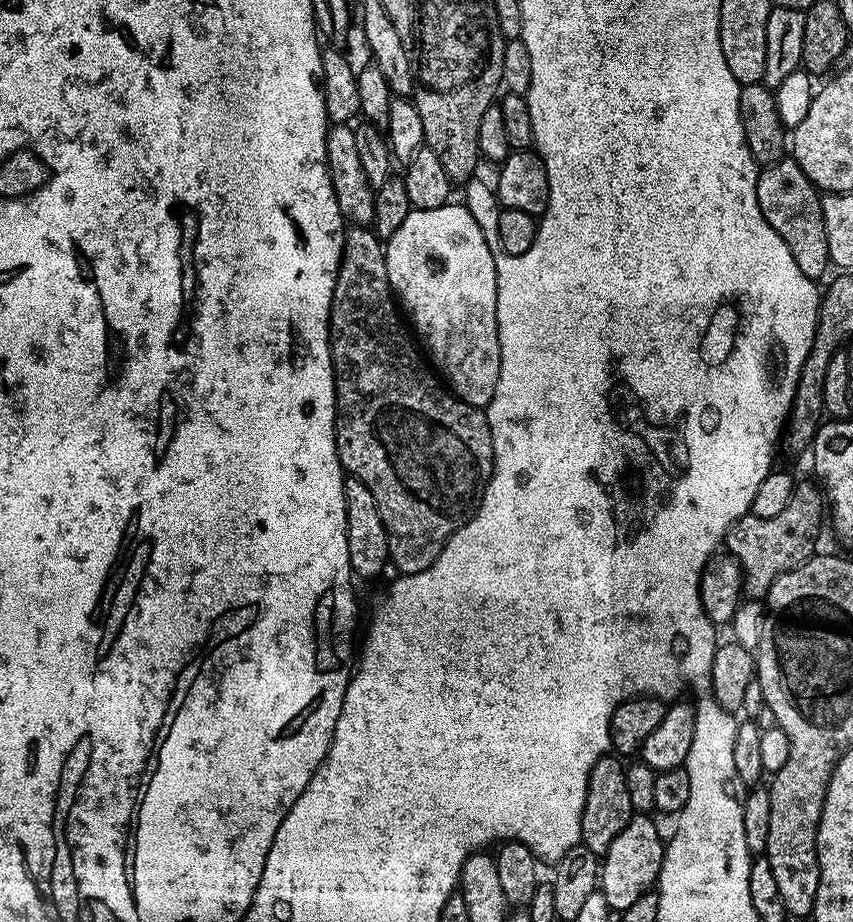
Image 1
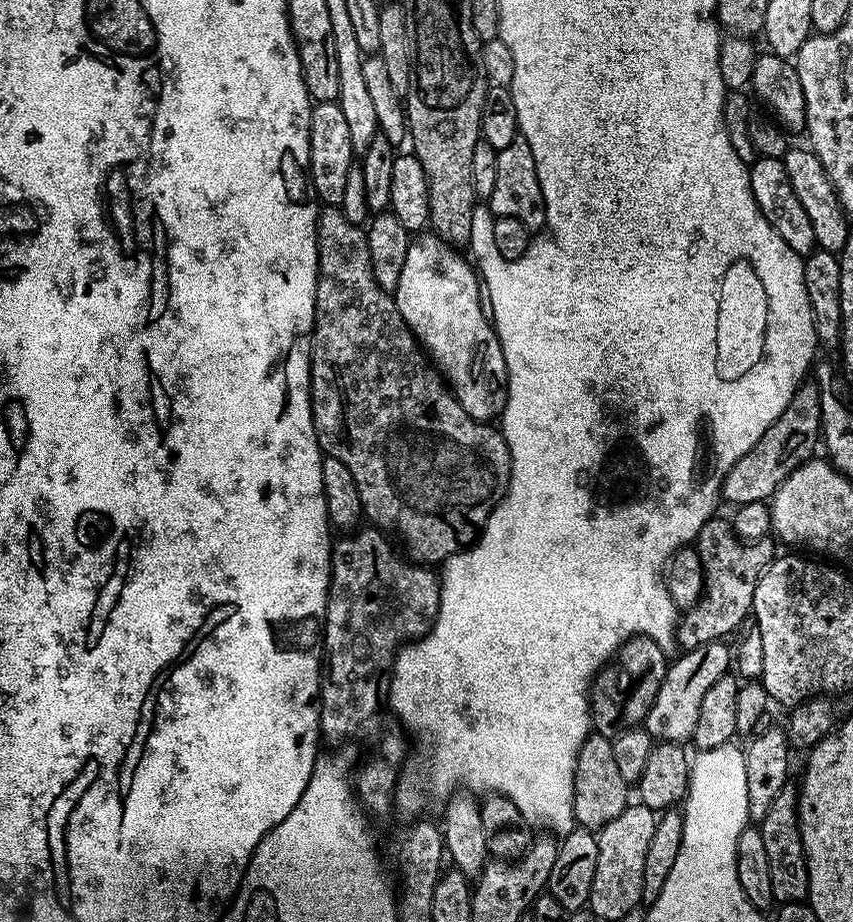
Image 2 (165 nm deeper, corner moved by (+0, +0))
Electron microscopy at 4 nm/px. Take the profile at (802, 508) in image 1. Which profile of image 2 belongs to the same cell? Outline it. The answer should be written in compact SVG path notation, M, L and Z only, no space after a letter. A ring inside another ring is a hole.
M720 519L708 520L706 526L698 530L694 541L696 553L704 567L704 592L700 595L700 601L679 617L676 625L676 642L684 650L715 640L723 641L728 638L724 636L730 635L736 627L739 629L749 619L758 578L762 578L774 559L771 539L742 541L734 534L731 523Z

